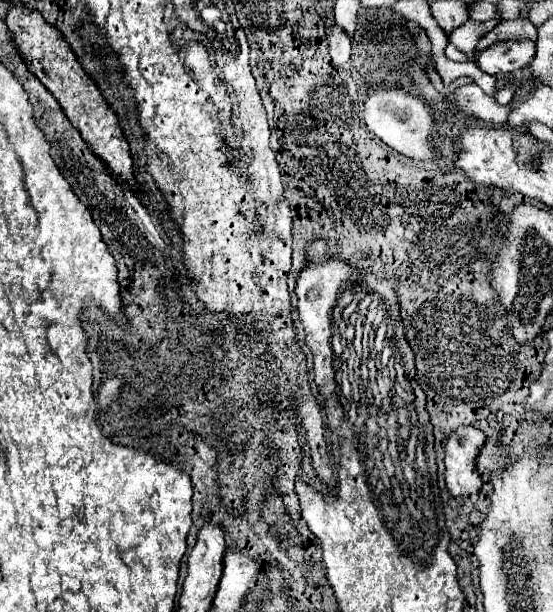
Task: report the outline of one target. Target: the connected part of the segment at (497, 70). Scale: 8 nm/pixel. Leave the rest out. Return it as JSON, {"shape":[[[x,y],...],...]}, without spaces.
{"shape":[[[505,41],[485,51],[477,51],[477,65],[493,77],[503,77],[529,67],[533,57],[535,45],[531,41]]]}

